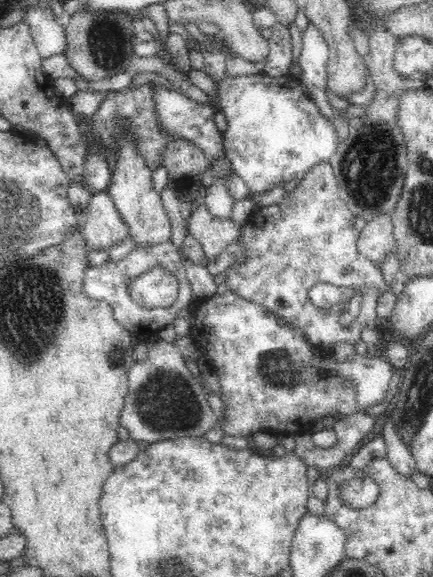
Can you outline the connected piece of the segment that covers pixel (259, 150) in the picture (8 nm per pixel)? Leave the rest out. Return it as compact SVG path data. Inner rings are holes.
M192 69L187 73L190 82L201 88L214 101L214 93L220 103L220 111L227 119L227 128L223 133L223 154L232 163L232 169L246 182L251 193L263 193L282 186L291 180L302 179L314 166L328 163L336 153L338 134L333 122L325 120L318 106L305 93L298 78L289 74L279 77L266 73L246 74L246 76L226 75L219 85L214 83L205 70Z

